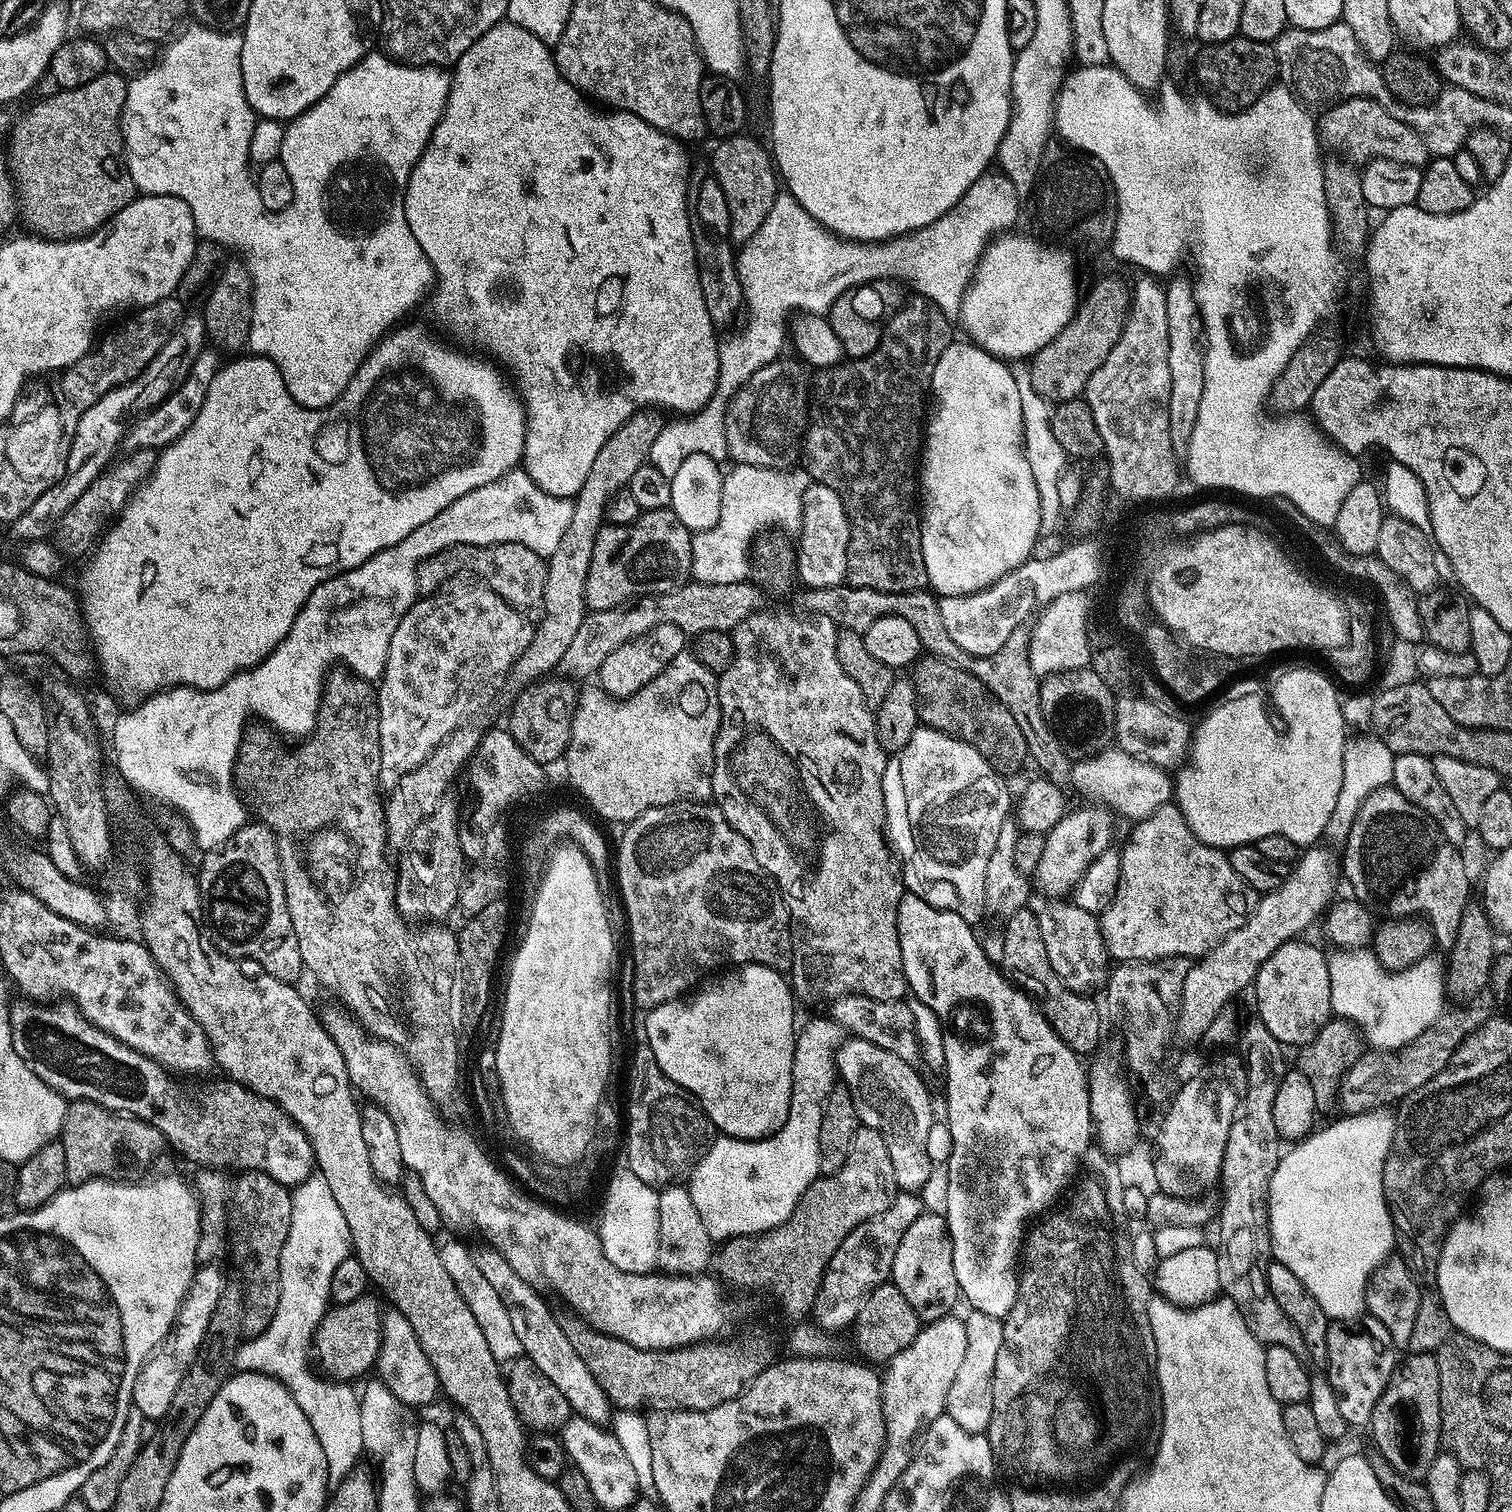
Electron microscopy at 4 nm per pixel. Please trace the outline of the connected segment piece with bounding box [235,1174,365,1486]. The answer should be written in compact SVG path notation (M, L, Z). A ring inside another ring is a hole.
M313 1174L308 1179L295 1185L291 1189L291 1196L293 1202L293 1209L290 1217L290 1230L286 1242L282 1246L282 1258L280 1259L280 1293L278 1294L278 1310L274 1310L274 1318L270 1318L270 1326L266 1326L266 1330L262 1330L257 1337L246 1342L240 1348L240 1357L236 1359L235 1367L242 1372L265 1372L266 1375L272 1376L276 1380L281 1380L282 1383L290 1390L290 1394L294 1394L294 1402L298 1402L299 1408L302 1409L302 1414L306 1414L306 1418L310 1418L310 1427L314 1429L314 1435L318 1437L318 1442L322 1445L322 1454L326 1454L326 1470L328 1471L328 1483L332 1486L337 1486L351 1474L357 1471L360 1456L365 1455L364 1443L362 1442L362 1410L360 1409L360 1397L357 1389L352 1389L351 1383L335 1378L329 1378L327 1375L321 1374L315 1367L308 1368L308 1356L310 1360L310 1353L314 1348L314 1341L316 1339L316 1331L322 1322L324 1313L330 1307L332 1295L330 1294L330 1281L334 1278L334 1270L338 1270L338 1265L347 1258L353 1251L352 1239L350 1238L350 1226L346 1226L346 1217L342 1214L342 1210L338 1206L338 1201L334 1198L334 1193L331 1192L330 1186L326 1186L326 1178L319 1174Z

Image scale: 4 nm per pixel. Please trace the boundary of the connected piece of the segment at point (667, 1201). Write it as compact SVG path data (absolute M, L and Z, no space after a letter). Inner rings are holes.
M677 1182L661 1187L658 1191L658 1254L656 1268L661 1273L673 1276L695 1276L713 1263L714 1242L698 1218L694 1198L690 1198L687 1187Z

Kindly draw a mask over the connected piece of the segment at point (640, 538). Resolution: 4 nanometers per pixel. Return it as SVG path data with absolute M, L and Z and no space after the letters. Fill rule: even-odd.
M671 507L641 511L640 517L626 526L605 523L594 542L594 558L590 558L590 570L586 578L584 601L589 609L623 608L641 596L657 596L667 592L677 592L681 586L693 579L692 574L692 537L686 526L672 512Z

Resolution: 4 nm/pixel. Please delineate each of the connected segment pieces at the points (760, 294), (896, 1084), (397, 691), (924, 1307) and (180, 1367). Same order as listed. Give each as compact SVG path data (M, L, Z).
M989 170L978 178L978 182L974 182L974 186L970 186L970 190L966 190L966 194L962 194L962 198L958 198L958 202L954 206L950 206L950 210L946 210L946 214L942 214L942 218L930 222L930 226L922 226L917 232L907 232L906 235L896 236L893 240L882 240L875 244L862 244L853 240L833 236L831 232L821 227L814 218L810 218L810 214L806 214L806 210L802 210L800 203L796 201L787 190L777 191L776 197L774 198L774 206L770 206L770 214L766 214L766 222L762 222L762 226L758 226L758 230L754 230L754 234L749 240L743 241L736 252L736 273L740 279L740 286L742 294L744 295L742 308L744 312L748 311L748 321L746 321L737 332L732 332L725 340L723 337L723 339L719 341L720 353L718 354L718 366L720 367L720 373L718 374L718 382L716 383L716 389L710 398L710 402L706 402L706 406L702 406L699 412L693 412L687 418L681 419L684 421L677 426L676 432L665 430L658 434L658 438L654 438L654 446L648 455L651 465L670 478L678 470L678 466L682 466L682 462L690 454L706 454L706 458L717 462L724 462L724 460L727 461L729 459L728 443L726 442L726 414L728 413L728 403L732 401L734 394L738 394L740 387L742 387L755 372L762 370L767 364L775 364L781 359L782 353L780 353L780 351L783 350L784 343L787 345L790 340L790 319L788 320L788 315L790 315L791 312L807 314L809 317L823 317L834 306L834 302L839 296L853 291L853 289L861 284L875 285L877 282L880 282L876 280L906 280L912 284L913 290L916 291L913 293L915 293L917 297L929 300L944 316L949 318L959 317L964 302L964 295L970 286L972 275L976 272L976 267L981 258L984 257L984 251L988 249L989 244L997 239L1001 233L1011 229L1008 227L1020 216L1020 206L1022 206L1022 200L1014 190L1014 182L1010 182L1010 178L1006 178L999 171Z
M848 1038L836 1050L836 1070L856 1107L856 1119L865 1128L878 1130L890 1150L897 1189L919 1193L934 1171L926 1152L926 1138L933 1124L932 1096L924 1085L925 1077L913 1065L902 1062L898 1054L866 1042Z
M457 574L449 576L447 582L429 596L420 596L412 605L412 609L398 622L398 630L394 630L394 638L390 638L390 646L386 654L384 672L378 681L376 701L378 702L378 738L380 739L380 784L391 790L402 778L402 774L410 774L437 748L443 740L460 725L464 717L470 712L470 705L474 698L479 697L493 682L507 677L512 667L532 641L533 625L517 608L512 608L485 580L479 580L471 574Z
M925 1210L910 1226L910 1230L906 1230L906 1234L902 1234L902 1242L898 1242L898 1254L894 1254L894 1266L890 1277L891 1283L896 1284L898 1290L902 1290L906 1302L910 1302L910 1306L914 1306L914 1314L918 1314L918 1318L922 1322L937 1320L949 1315L955 1309L952 1307L955 1306L956 1300L961 1299L958 1278L954 1274L954 1246L950 1238L948 1222L939 1211L937 1212Z
M218 1263L200 1264L197 1267L168 1337L144 1363L134 1382L132 1407L142 1410L145 1421L159 1422L170 1410L170 1402L174 1402L174 1394L177 1393L178 1386L182 1386L182 1378L186 1378L190 1366L196 1361L196 1355L200 1353L203 1340L208 1333L210 1318L214 1314L214 1306L218 1306L218 1298L222 1295L223 1289L224 1270Z

